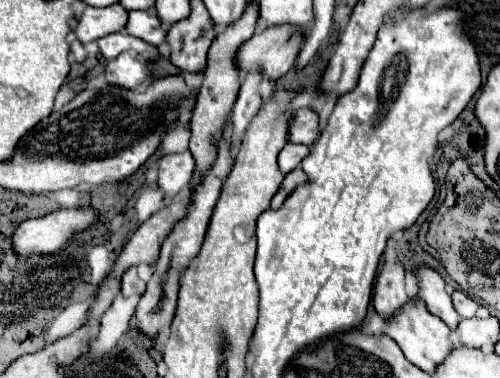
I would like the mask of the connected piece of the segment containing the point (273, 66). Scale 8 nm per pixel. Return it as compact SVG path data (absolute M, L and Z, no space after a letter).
M289 24L271 26L265 32L255 34L239 48L239 68L243 72L261 68L265 76L277 80L293 68L303 44L303 36L305 34L301 34L301 28Z

